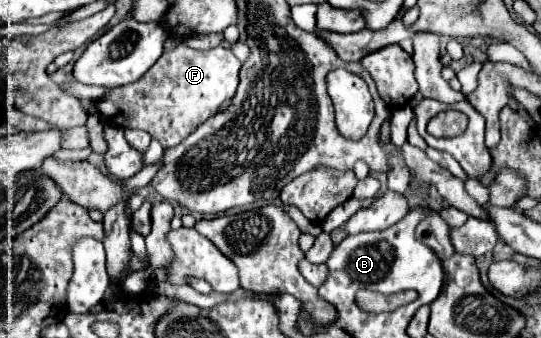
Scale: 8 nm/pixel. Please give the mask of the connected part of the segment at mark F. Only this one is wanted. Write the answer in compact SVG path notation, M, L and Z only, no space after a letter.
M181 43L175 51L163 53L143 75L143 81L123 85L123 89L111 89L97 101L97 109L111 125L143 129L165 149L175 147L203 121L231 103L239 83L239 69L241 61L227 47L195 51Z

